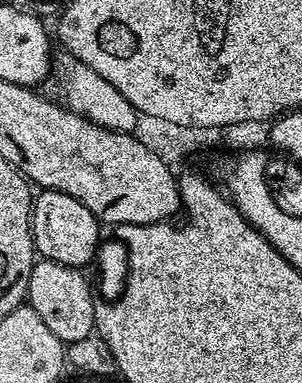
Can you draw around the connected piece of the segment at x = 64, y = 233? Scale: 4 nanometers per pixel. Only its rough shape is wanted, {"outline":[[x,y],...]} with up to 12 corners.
{"outline":[[70,193],[32,204],[40,259],[87,268],[102,224]]}

